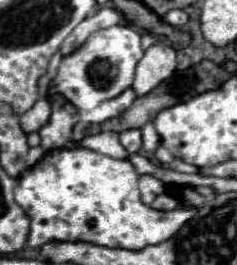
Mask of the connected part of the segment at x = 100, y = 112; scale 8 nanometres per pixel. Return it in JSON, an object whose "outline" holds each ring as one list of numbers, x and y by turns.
{"outline":[[126,89,126,91,122,91,122,95,116,95,114,99,108,99,108,101,102,101,96,109,84,111,82,121,84,123,102,123,106,119,118,117,122,111,126,111,126,107,130,107,130,103,134,103,134,99,136,99,134,89]]}

